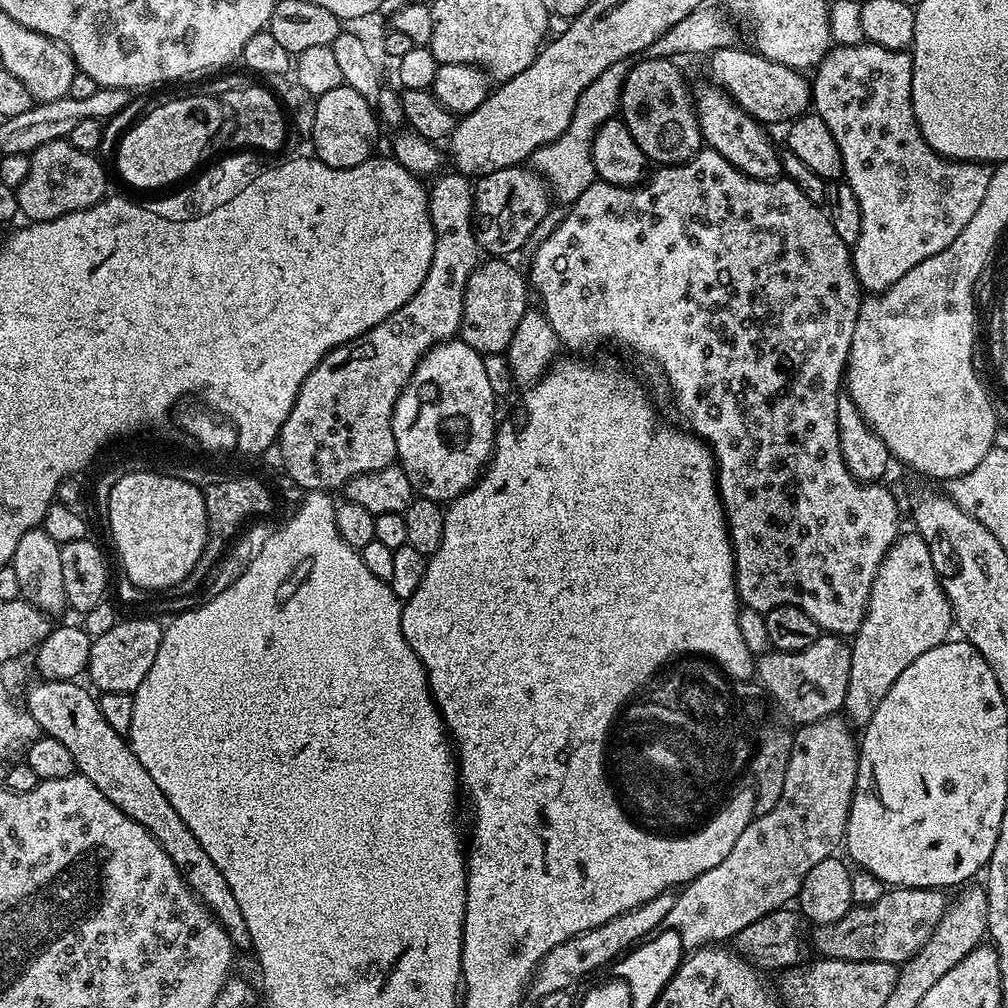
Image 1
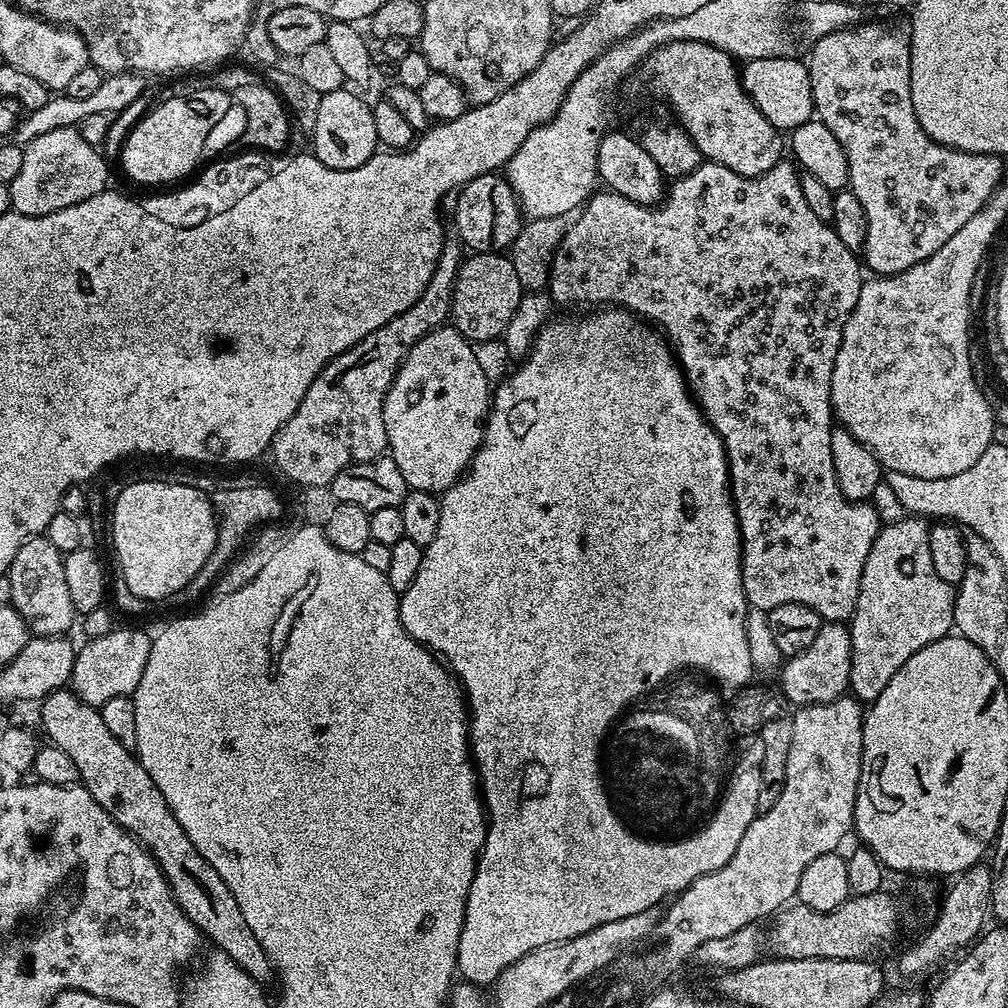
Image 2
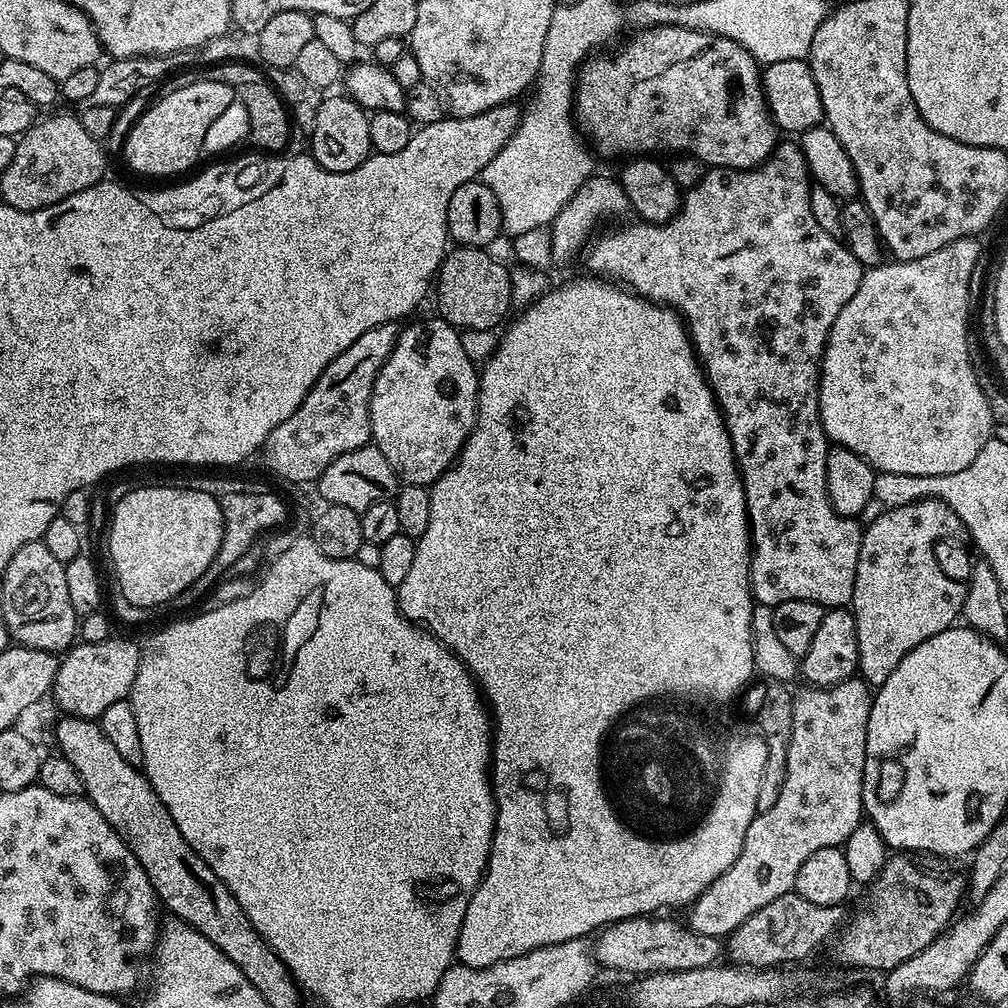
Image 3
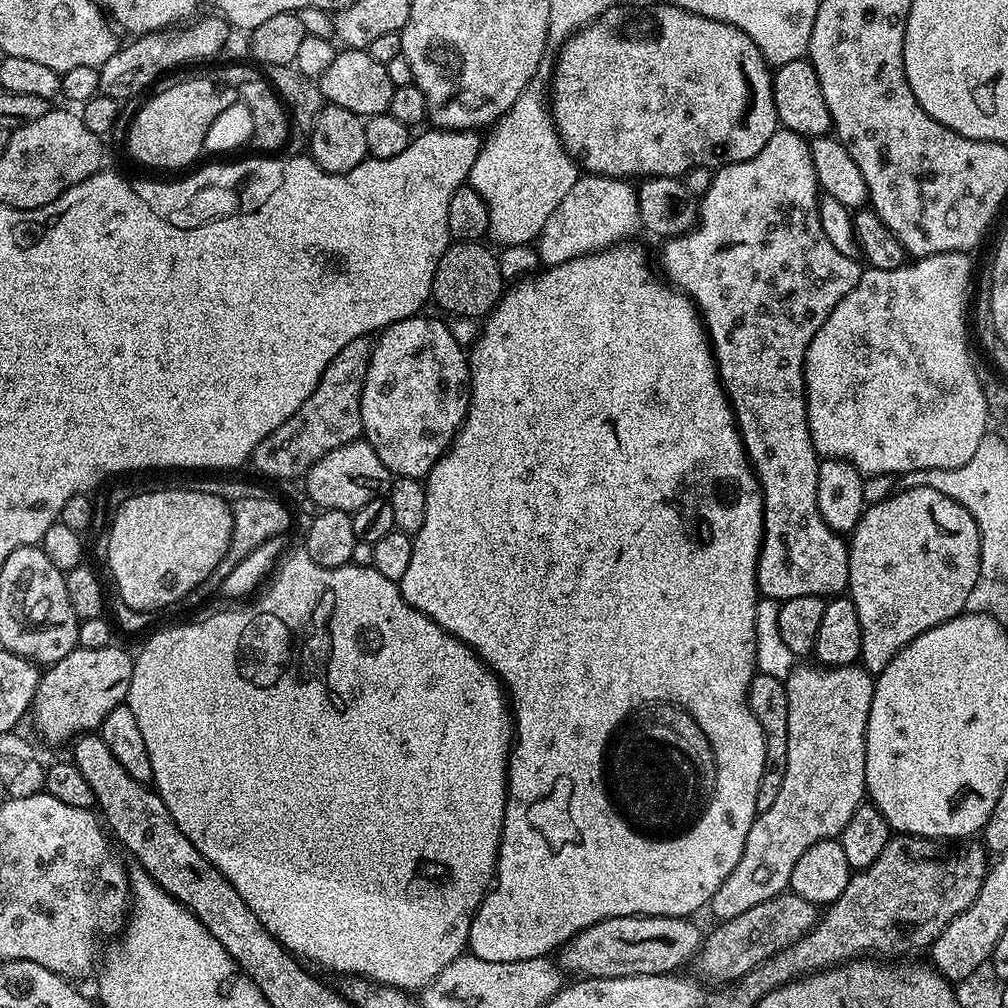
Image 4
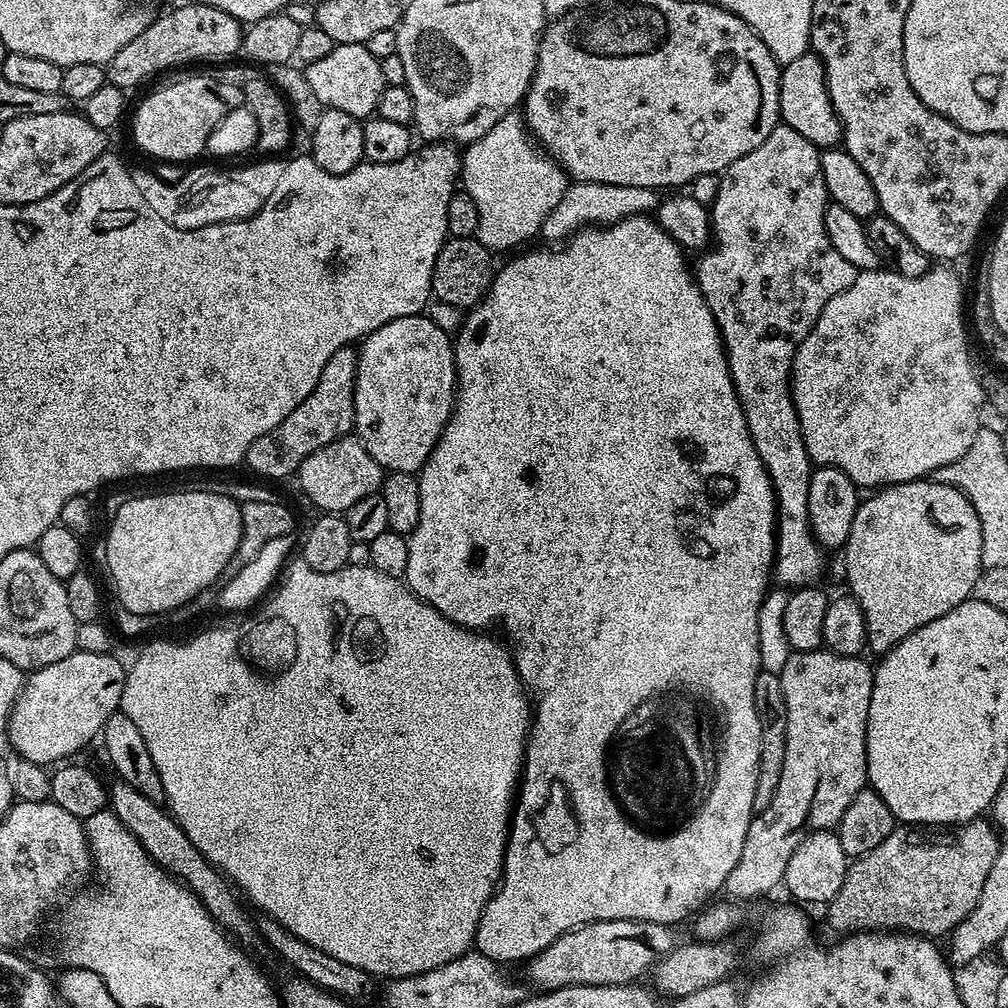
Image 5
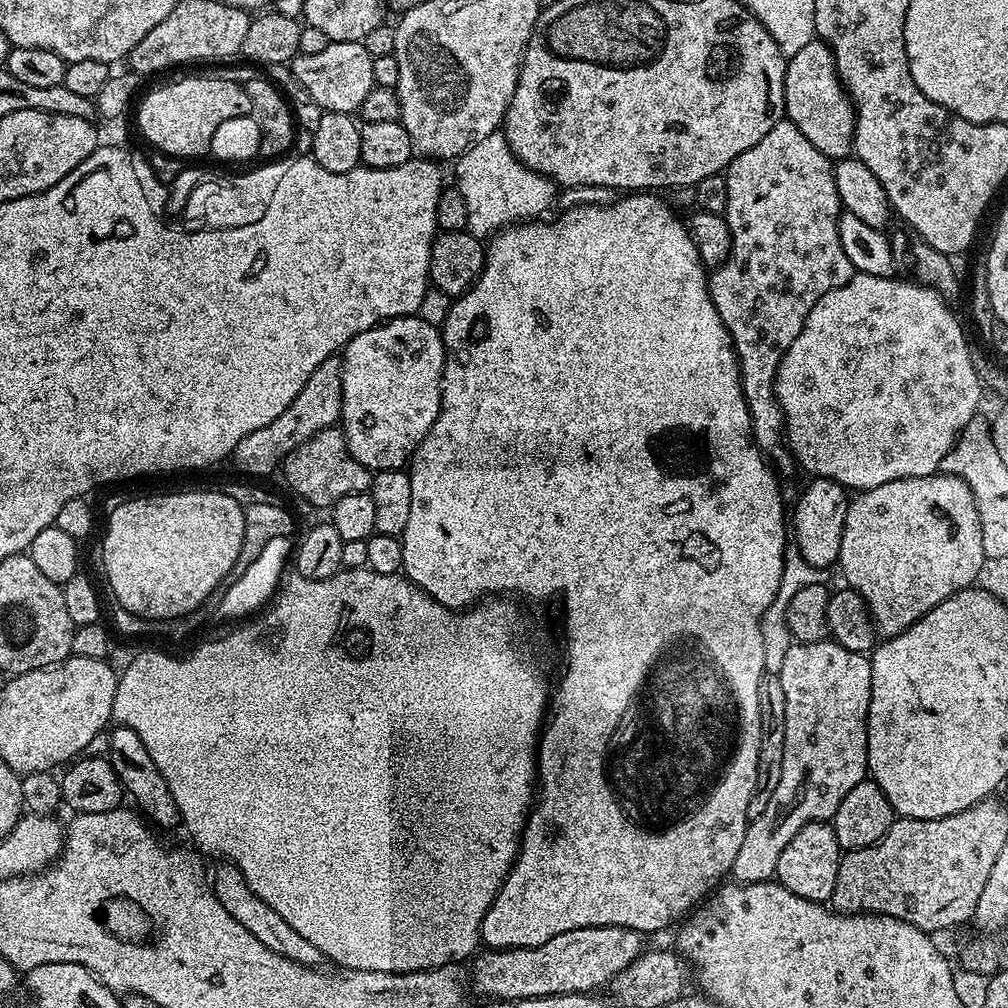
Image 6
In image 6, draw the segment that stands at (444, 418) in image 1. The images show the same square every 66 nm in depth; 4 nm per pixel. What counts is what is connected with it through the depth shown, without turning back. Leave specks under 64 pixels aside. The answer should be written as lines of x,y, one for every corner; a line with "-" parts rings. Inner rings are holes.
417,314
415,316
399,316
393,320
385,320
383,324
376,324
370,330
358,334
342,349
342,410
340,411
340,424
346,438
346,446
350,454
362,466
366,466
368,471
375,474
394,470
395,468
403,469
411,461
412,455
416,453
417,446
426,438
430,426
440,413
440,383
444,377
444,338
441,329
435,324
426,322

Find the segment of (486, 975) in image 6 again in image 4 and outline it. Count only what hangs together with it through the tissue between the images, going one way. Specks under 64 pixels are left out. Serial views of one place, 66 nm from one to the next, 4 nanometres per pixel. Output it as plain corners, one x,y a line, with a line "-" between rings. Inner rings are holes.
615,916
581,928
559,953
558,960
580,978
630,978
638,974
672,974
700,951
702,932
682,916

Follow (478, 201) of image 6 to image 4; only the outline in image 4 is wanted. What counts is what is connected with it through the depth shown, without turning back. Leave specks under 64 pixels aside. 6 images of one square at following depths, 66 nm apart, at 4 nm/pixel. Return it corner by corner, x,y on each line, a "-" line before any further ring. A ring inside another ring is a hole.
541,66
536,71
536,77
528,83
526,90
522,90
522,94
518,94
514,106
510,106
510,110
506,110
506,114
500,117
487,133
488,140
486,136
481,143
480,153
474,160
474,166
467,178
470,187
480,195
482,202
486,202
488,236
496,239
498,245
505,248
519,244
531,245
540,235
546,218
550,218
562,198
569,193
570,186
582,175
572,155
564,149
564,143
556,133
556,123
552,121
552,114
546,103
552,74
553,69
548,66

